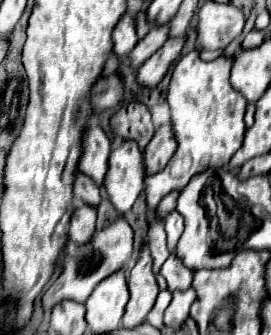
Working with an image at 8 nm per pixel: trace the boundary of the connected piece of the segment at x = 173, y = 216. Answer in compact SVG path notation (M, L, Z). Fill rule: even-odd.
M172 211L166 219L164 219L164 227L166 227L166 239L168 239L168 249L170 253L174 251L174 245L178 243L178 237L182 235L182 229L184 229L184 219L178 211Z

